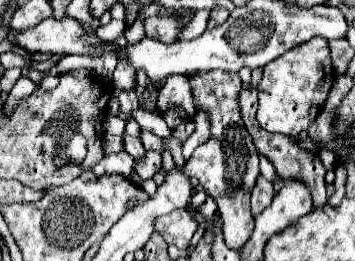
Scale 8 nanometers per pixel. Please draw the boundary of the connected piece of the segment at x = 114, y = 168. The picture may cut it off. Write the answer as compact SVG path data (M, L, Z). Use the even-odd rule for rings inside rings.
M122 152L120 154L108 154L92 168L92 172L96 176L118 174L118 176L128 178L134 174L134 162L130 162L130 156L122 156Z

